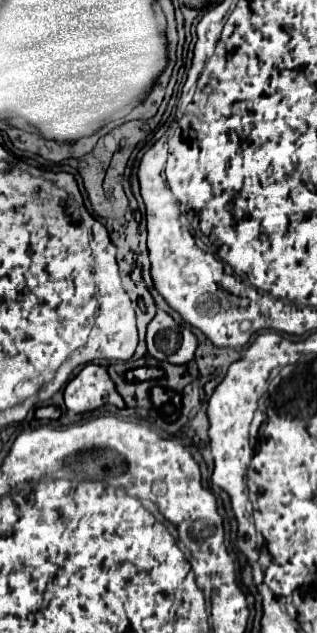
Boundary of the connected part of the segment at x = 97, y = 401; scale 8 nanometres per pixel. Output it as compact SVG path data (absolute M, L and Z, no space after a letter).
M85 366L65 388L65 404L71 412L89 412L103 404L125 408L105 366Z

